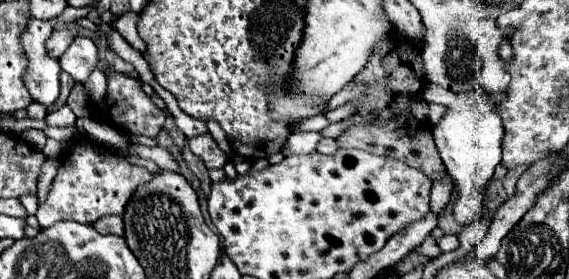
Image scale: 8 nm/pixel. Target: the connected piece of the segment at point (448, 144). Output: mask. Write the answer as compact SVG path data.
M427 84L421 98L427 102L449 106L449 112L441 118L439 124L433 126L431 132L441 154L441 160L447 168L447 174L455 180L457 202L453 206L453 218L461 226L471 226L485 204L487 186L493 178L493 170L501 162L501 118L495 112L495 104L489 102L487 92L483 90L475 90L475 94L453 94L435 84Z

